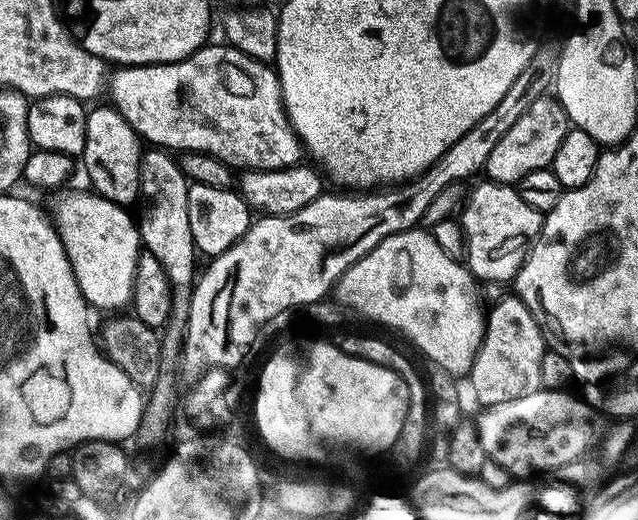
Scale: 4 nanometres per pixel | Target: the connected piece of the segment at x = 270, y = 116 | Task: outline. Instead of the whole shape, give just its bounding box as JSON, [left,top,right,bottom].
[107,43,303,170]

